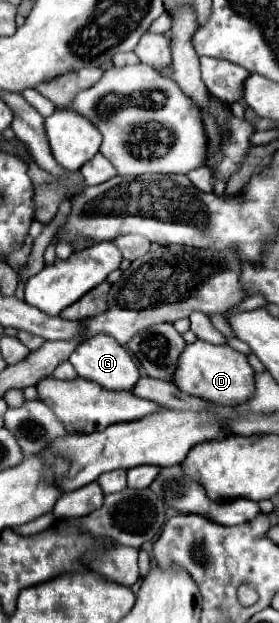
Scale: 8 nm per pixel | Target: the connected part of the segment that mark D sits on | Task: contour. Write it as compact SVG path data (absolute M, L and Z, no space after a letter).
M196 340L194 344L186 346L180 356L180 368L176 372L174 384L192 396L232 408L248 402L256 390L254 370L244 354L232 350L230 346L214 346L204 340Z

